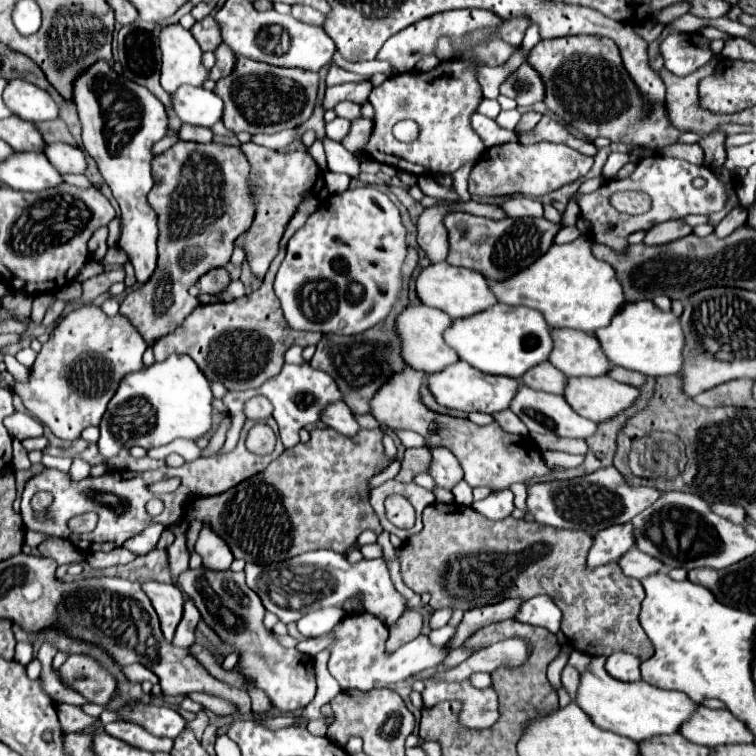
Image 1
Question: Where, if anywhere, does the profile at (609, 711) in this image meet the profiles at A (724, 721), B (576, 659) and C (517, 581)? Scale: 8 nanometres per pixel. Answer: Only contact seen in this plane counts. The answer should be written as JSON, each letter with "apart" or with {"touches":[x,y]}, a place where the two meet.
{"A":{"touches":[688,718]},"B":{"touches":[589,666]},"C":{"touches":[598,656]}}

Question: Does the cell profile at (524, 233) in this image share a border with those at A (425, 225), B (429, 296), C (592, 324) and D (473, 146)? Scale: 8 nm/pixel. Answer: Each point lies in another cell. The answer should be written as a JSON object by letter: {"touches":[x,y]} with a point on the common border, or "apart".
{"A":{"touches":[447,231]},"B":{"touches":[467,268]},"C":{"touches":[522,268]},"D":"apart"}

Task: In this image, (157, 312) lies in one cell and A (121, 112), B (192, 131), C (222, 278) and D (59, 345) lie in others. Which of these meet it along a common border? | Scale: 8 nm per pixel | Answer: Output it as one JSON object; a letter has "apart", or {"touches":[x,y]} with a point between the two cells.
{"A":{"touches":[156,221]},"B":{"touches":[196,142]},"C":{"touches":[208,272]},"D":{"touches":[135,327]}}

